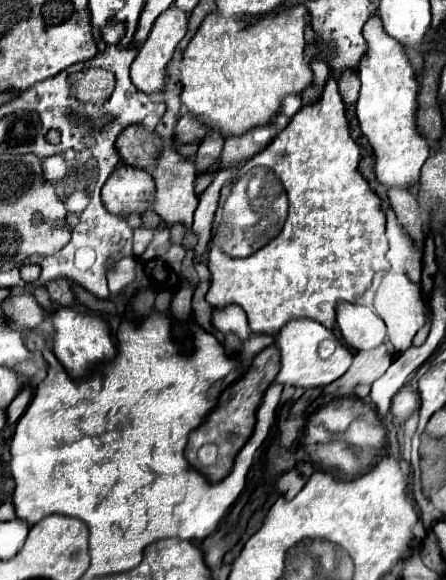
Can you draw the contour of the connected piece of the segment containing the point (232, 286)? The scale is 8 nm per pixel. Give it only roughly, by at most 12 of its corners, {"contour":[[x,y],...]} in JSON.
{"contour":[[330,74],[246,162],[290,206],[250,258],[210,254],[250,330],[334,328],[388,268],[382,202]]}

